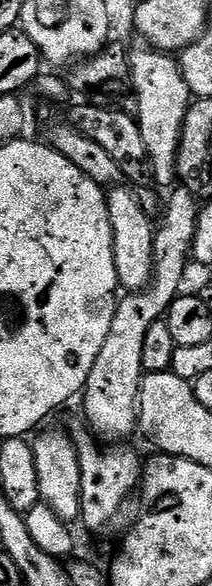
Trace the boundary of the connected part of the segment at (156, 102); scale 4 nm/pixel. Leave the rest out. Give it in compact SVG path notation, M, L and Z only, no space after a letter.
M151 46L143 47L144 48L136 48L133 52L131 49L130 55L128 56L130 81L132 80L132 88L136 91L137 100L134 112L138 117L138 123L142 130L142 138L146 141L148 163L152 166L151 179L153 181L157 180L162 187L169 187L168 189L171 189L178 180L176 174L176 159L178 158L178 150L180 149L180 135L182 134L182 126L184 125L184 119L186 118L188 109L191 108L194 103L194 97L180 69L180 61L175 55L159 51Z

